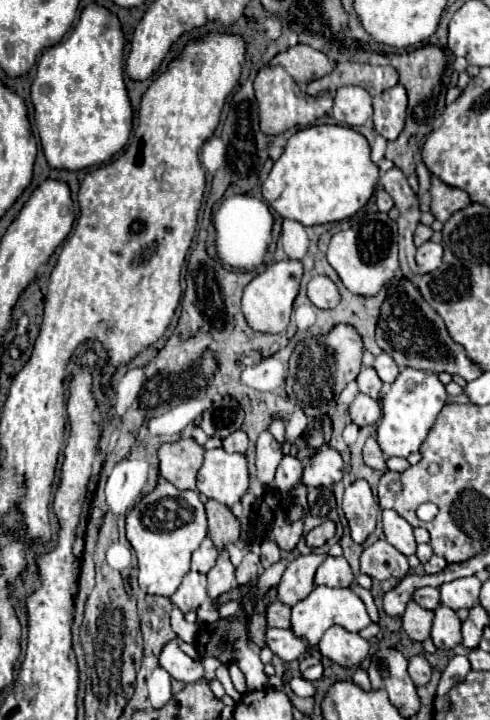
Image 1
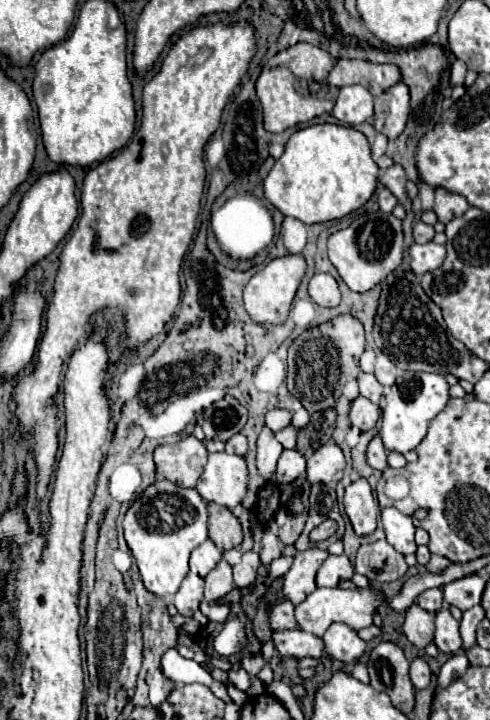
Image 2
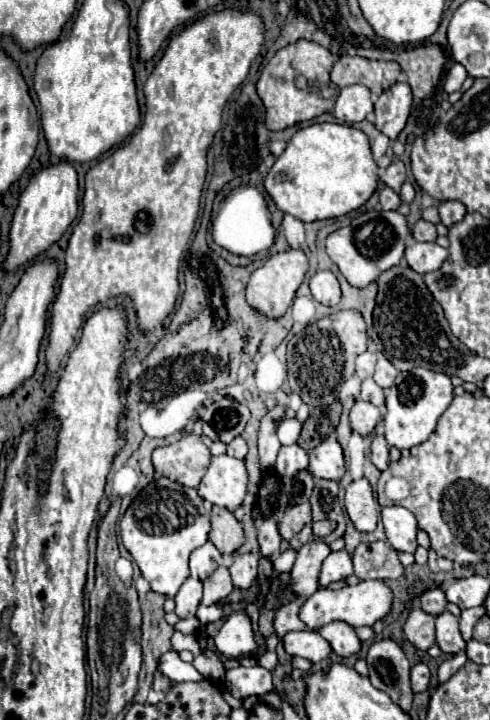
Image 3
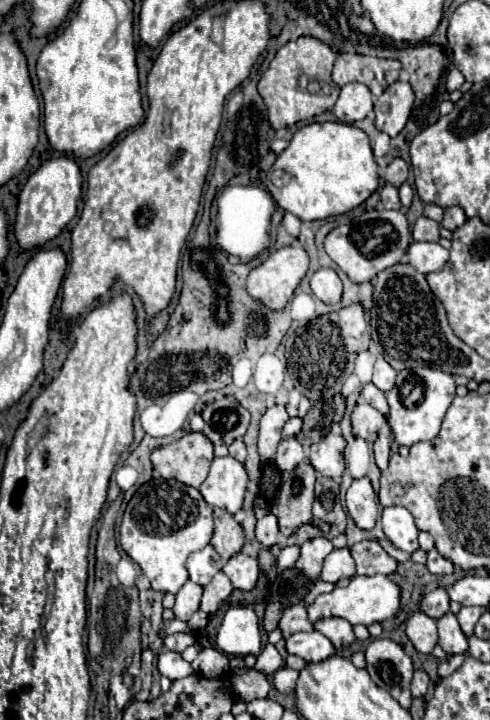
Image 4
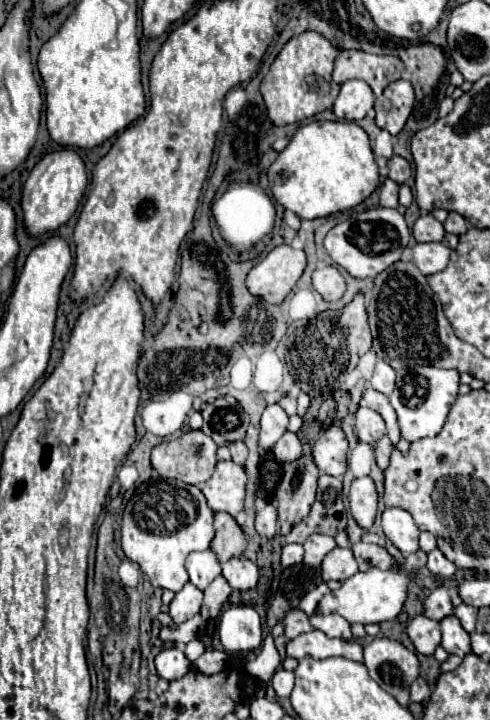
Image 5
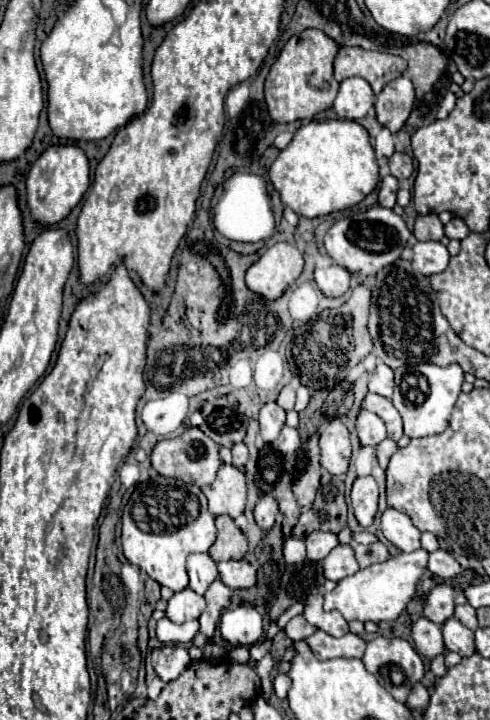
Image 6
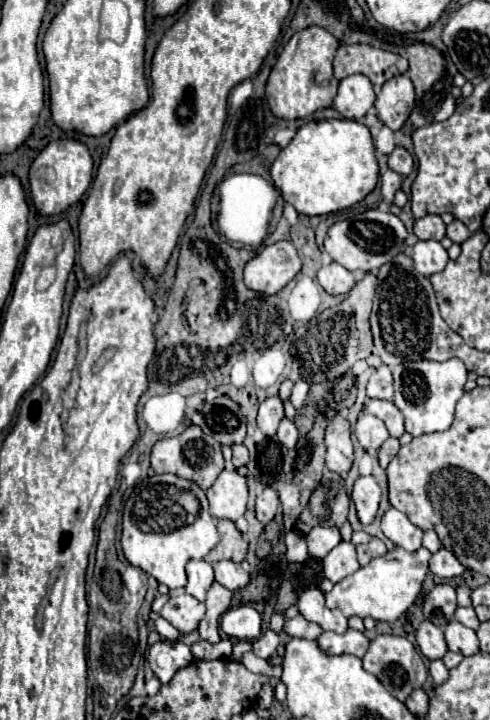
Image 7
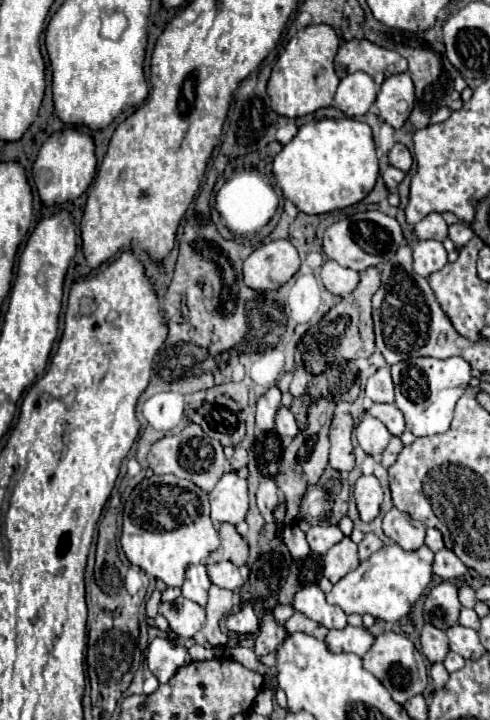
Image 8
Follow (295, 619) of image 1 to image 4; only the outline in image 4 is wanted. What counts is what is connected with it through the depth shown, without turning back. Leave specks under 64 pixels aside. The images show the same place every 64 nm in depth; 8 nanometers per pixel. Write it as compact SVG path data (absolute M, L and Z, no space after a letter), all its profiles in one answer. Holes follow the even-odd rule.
M374 574L374 576L352 576L348 586L334 588L330 594L318 596L316 602L308 608L308 618L310 622L316 622L320 618L340 616L350 624L370 626L374 622L384 622L394 618L398 610L400 610L400 586L390 576Z

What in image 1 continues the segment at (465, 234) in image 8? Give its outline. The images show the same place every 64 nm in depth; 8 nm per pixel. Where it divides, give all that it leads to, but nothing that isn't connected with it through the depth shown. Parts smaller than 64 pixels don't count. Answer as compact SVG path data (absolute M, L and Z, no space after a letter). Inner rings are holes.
M432 178L432 186L430 186L430 194L432 194L432 204L430 204L430 212L436 216L436 220L446 222L454 212L464 210L470 204L470 198L464 190L460 188L452 188L446 186L444 182L440 182L438 178Z

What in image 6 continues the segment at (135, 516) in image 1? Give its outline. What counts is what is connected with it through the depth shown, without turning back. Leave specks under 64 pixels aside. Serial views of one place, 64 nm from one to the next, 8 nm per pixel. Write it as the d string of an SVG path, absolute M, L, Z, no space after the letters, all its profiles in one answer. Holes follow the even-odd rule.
M154 476L142 484L136 486L130 500L124 506L122 512L122 550L130 564L142 568L150 578L154 578L158 584L168 586L174 592L180 592L188 586L188 574L186 574L186 558L194 552L208 552L210 546L216 540L216 526L214 516L208 512L208 502L202 490L194 484L180 482L176 478L166 476Z

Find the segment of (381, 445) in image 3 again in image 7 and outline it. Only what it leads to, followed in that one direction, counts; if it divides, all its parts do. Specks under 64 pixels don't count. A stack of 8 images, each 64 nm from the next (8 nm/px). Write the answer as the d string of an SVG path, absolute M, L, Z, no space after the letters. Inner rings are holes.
M388 438L388 440L382 444L380 452L378 452L380 466L382 466L382 468L386 468L386 466L390 464L390 460L398 454L398 450L400 450L400 442L398 442L396 438Z

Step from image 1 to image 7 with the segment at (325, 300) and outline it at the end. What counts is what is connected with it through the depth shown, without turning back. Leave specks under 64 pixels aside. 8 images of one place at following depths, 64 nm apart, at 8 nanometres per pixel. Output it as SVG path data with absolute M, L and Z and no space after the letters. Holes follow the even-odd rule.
M332 262L318 270L318 282L328 294L348 294L356 284L356 276L344 266Z

